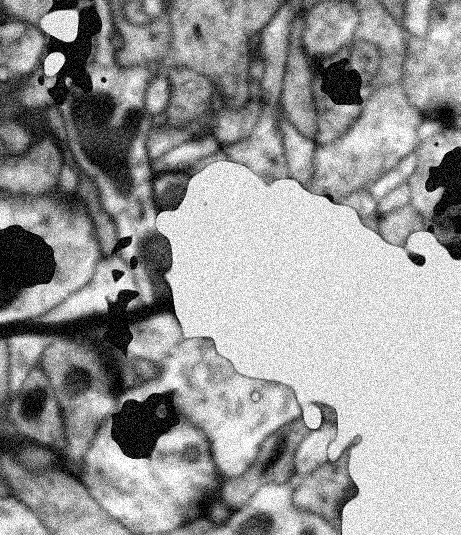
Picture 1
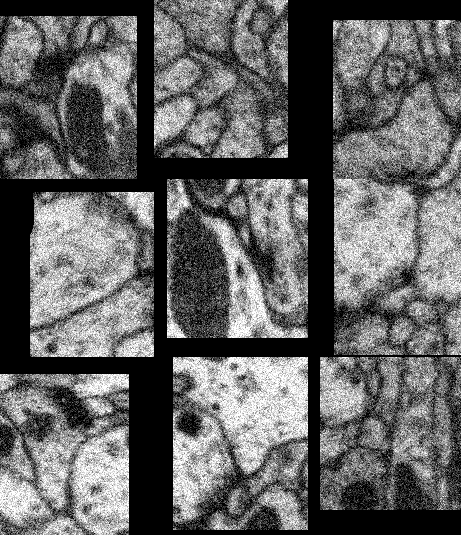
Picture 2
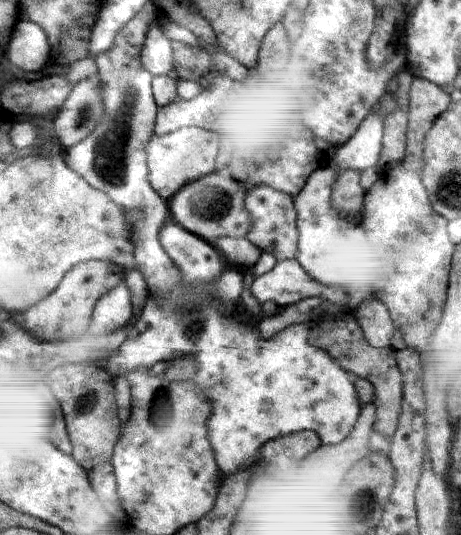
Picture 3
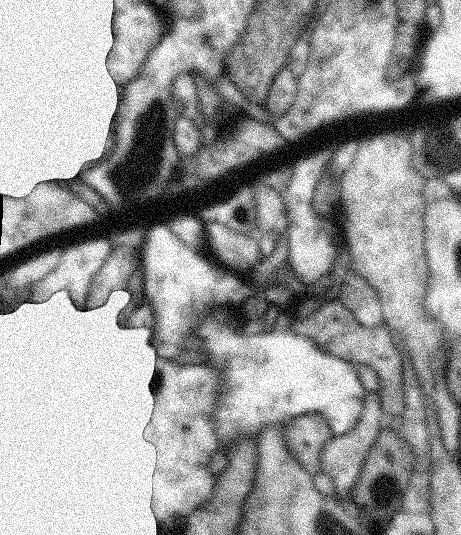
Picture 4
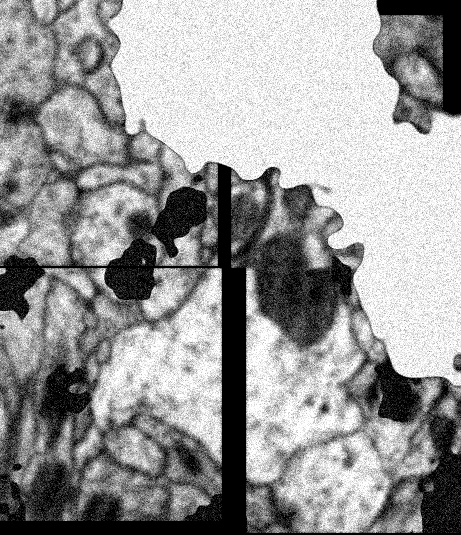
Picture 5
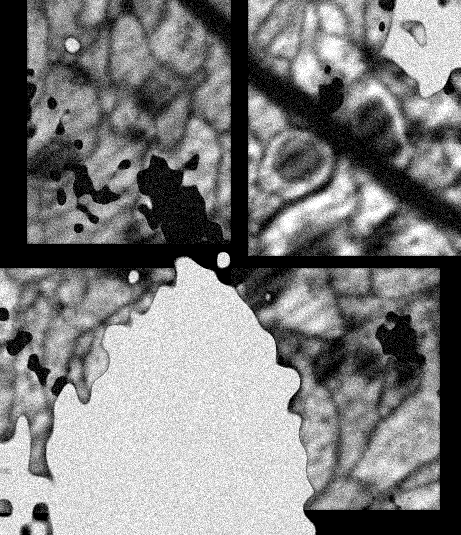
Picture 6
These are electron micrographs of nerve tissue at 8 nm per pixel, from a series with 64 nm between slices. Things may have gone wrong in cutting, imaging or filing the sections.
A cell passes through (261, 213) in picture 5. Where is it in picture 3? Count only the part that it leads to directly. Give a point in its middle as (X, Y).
(211, 208)

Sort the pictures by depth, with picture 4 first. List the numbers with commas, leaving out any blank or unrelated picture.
4, 3, 6, 2, 1, 5

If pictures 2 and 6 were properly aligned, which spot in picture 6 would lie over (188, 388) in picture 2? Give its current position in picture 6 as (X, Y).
(285, 349)

